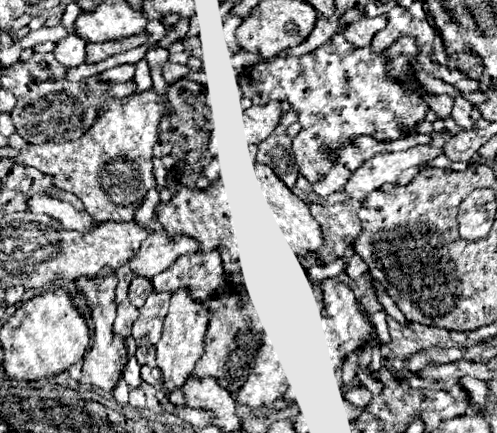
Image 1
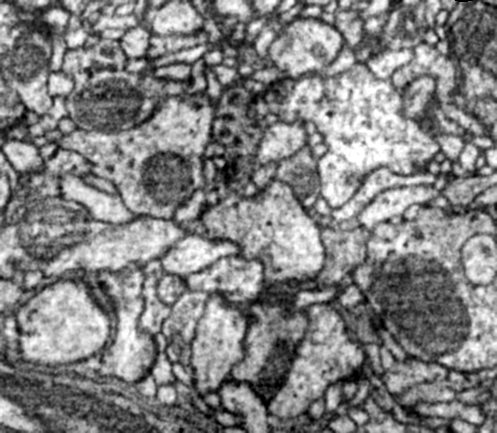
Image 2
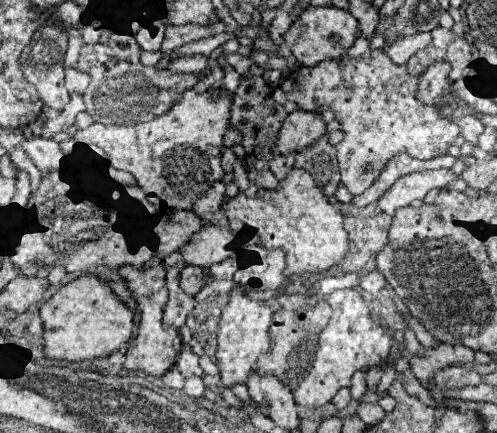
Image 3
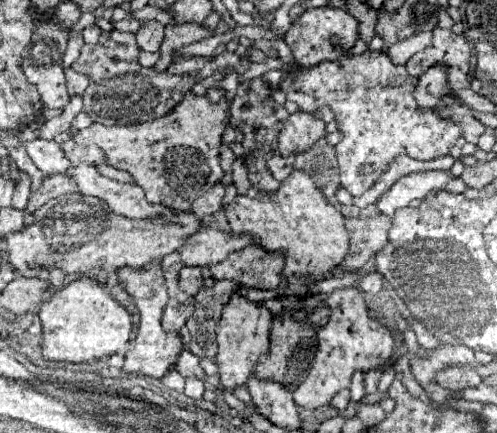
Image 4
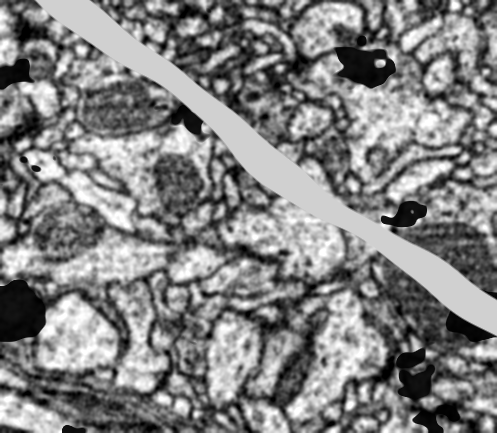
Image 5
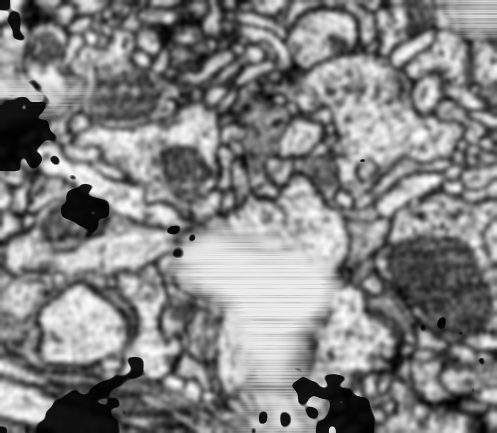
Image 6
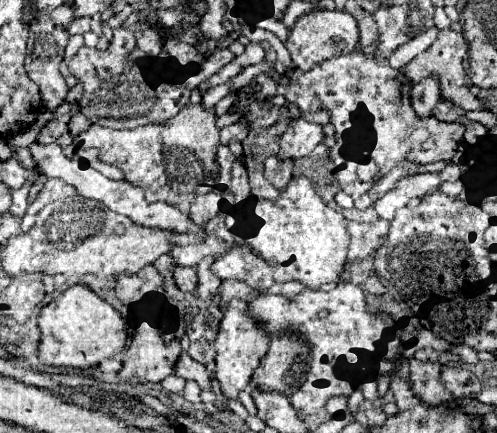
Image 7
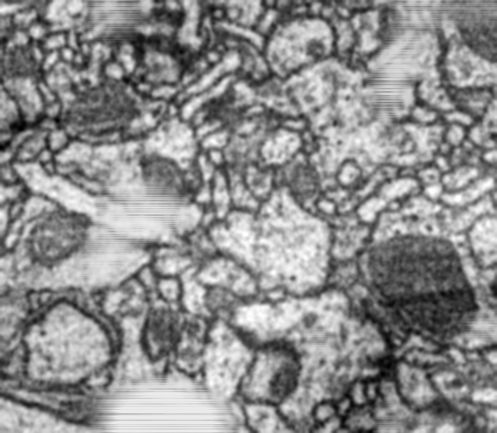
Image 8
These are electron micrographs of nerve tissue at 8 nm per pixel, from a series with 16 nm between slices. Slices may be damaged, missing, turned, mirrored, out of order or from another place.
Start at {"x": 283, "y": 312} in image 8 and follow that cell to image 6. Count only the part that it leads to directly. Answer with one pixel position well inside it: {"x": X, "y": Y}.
{"x": 351, "y": 341}

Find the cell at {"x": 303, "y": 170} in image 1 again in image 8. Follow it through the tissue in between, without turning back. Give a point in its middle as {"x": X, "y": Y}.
{"x": 347, "y": 107}

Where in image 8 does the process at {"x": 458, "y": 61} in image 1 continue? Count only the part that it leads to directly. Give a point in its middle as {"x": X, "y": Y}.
{"x": 474, "y": 103}

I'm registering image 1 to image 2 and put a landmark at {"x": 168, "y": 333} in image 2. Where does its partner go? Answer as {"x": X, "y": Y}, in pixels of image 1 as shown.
{"x": 137, "y": 337}

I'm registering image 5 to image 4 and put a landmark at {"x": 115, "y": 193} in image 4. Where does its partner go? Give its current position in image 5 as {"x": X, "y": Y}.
{"x": 108, "y": 203}

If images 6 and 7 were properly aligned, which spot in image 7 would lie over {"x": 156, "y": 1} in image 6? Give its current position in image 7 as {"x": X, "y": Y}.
{"x": 156, "y": 1}

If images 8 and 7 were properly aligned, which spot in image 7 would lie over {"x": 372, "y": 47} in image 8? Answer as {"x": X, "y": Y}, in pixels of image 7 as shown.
{"x": 395, "y": 44}

